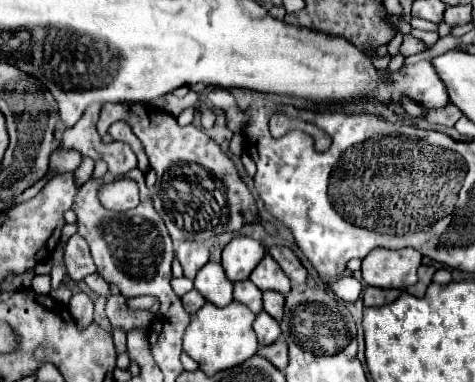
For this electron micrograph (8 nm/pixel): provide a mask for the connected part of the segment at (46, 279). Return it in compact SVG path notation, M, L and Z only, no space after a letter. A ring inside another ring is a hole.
M35 275L33 281L31 281L31 287L37 291L37 293L49 293L49 285L51 283L51 277L49 275Z

